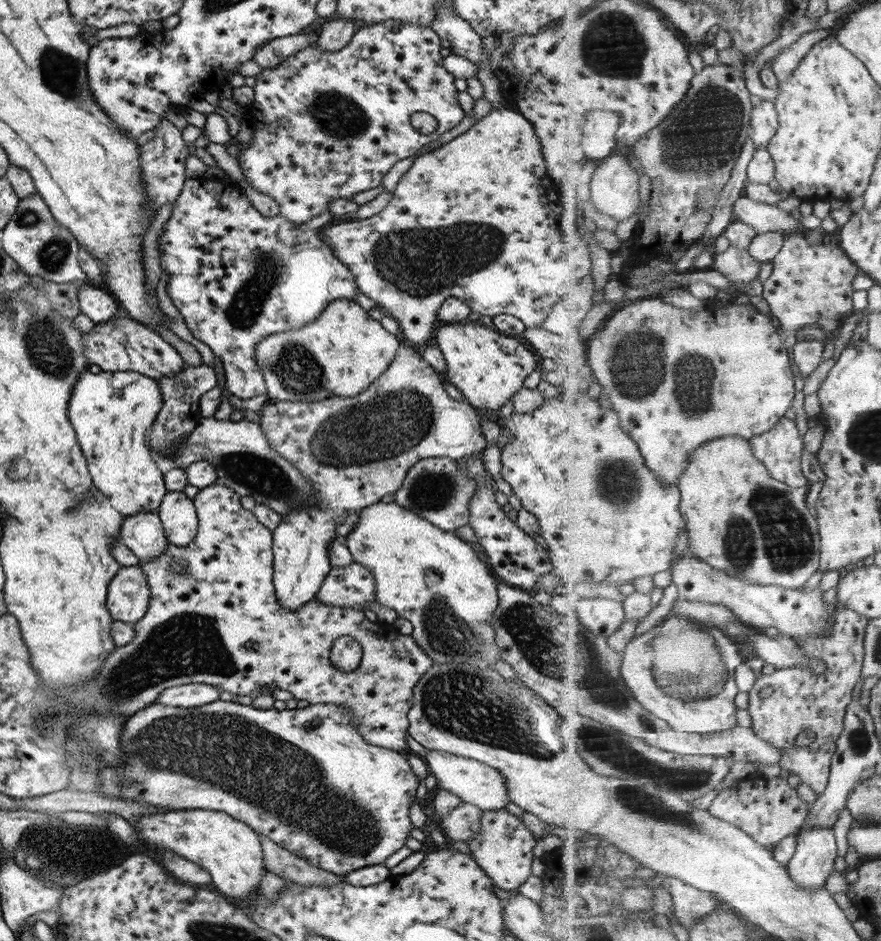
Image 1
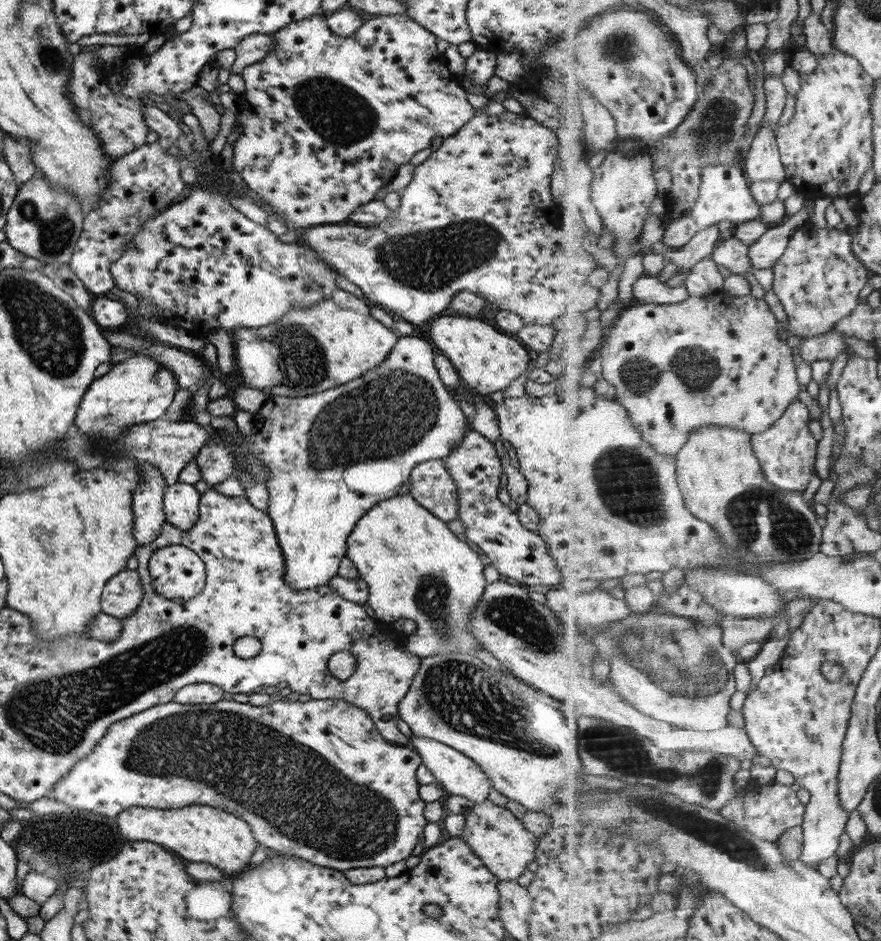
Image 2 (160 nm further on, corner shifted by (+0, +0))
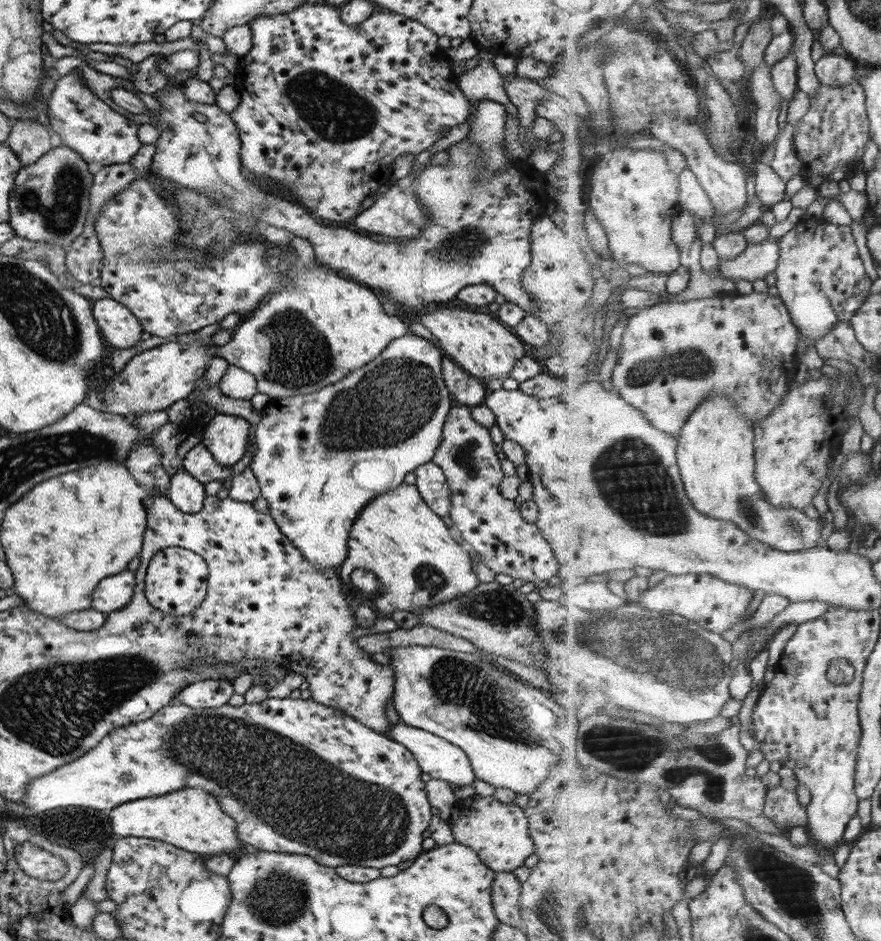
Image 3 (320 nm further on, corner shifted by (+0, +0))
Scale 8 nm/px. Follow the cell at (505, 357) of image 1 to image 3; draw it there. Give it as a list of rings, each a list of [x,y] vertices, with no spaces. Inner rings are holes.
[[[447,304],[427,307],[419,314],[421,316],[417,322],[436,337],[443,357],[449,358],[465,373],[482,382],[499,377],[506,379],[515,362],[524,356],[525,348],[520,338],[496,320],[494,315],[450,307]]]

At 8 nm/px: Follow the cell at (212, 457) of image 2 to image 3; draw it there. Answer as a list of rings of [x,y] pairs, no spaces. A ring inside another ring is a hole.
[[[217,413],[205,424],[199,443],[211,453],[221,468],[229,468],[245,452],[251,429],[251,425],[241,417]]]

